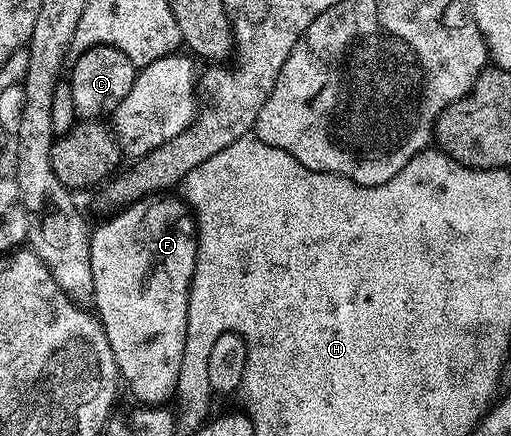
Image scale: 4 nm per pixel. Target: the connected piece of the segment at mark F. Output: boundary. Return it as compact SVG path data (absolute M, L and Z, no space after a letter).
M151 197L142 199L138 203L132 203L128 207L121 208L107 223L95 226L90 232L90 260L92 261L92 285L94 286L93 308L104 333L108 337L108 345L112 345L112 357L116 357L118 374L121 382L130 386L132 394L138 398L139 404L156 407L169 404L169 399L178 391L178 378L180 377L180 361L184 361L184 341L188 333L188 297L190 296L190 282L192 273L196 269L196 253L198 252L198 232L194 216L189 207L181 198L166 199L170 197Z

